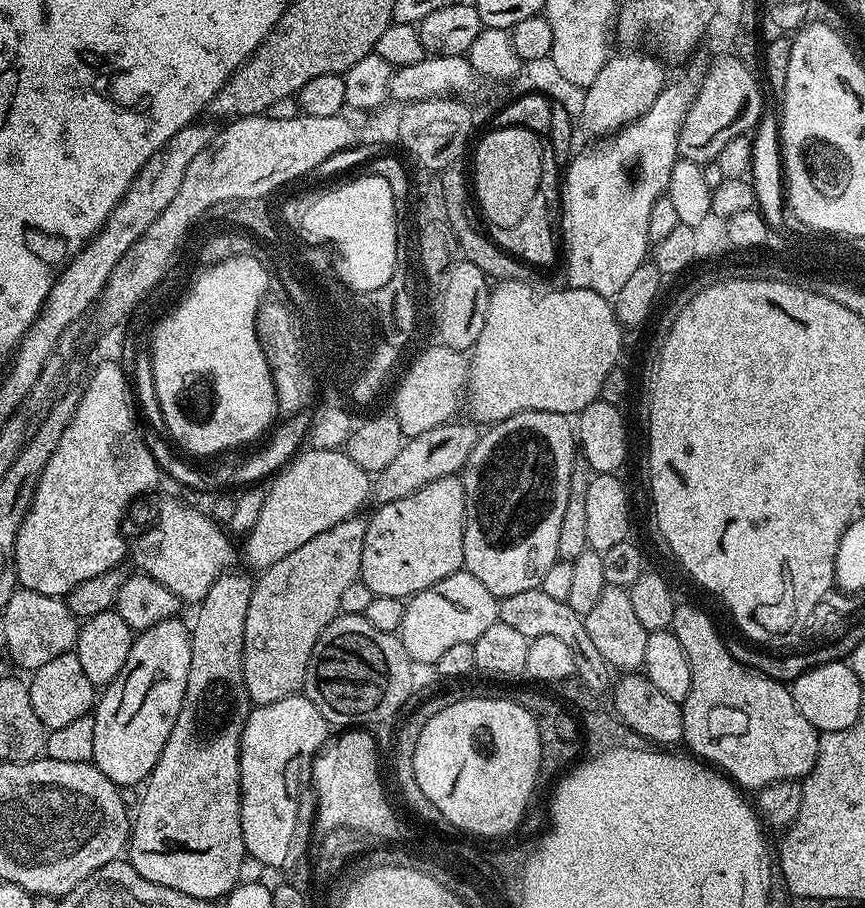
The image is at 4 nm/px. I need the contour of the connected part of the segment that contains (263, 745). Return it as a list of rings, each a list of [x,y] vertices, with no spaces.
[[[287,696],[278,702],[257,704],[249,711],[240,739],[240,809],[244,851],[264,864],[265,869],[296,864],[314,840],[316,790],[312,787],[312,762],[330,739],[330,725],[307,696]]]

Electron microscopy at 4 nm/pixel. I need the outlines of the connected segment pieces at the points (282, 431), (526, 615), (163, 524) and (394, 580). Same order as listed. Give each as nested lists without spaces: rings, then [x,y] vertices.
[[[306,406],[299,407],[292,414],[285,415],[269,433],[265,439],[266,444],[258,451],[246,457],[239,465],[232,462],[224,462],[221,464],[218,471],[202,472],[196,468],[192,468],[188,463],[178,458],[170,448],[171,443],[161,434],[144,432],[144,441],[147,448],[155,458],[155,462],[161,468],[161,471],[168,475],[176,482],[194,490],[212,490],[214,488],[222,488],[224,486],[234,486],[238,484],[240,488],[252,483],[259,483],[276,472],[281,470],[291,459],[293,459],[301,446],[305,443],[310,428],[310,422],[316,418],[315,411],[312,411]]]
[[[541,587],[534,590],[522,590],[522,594],[510,594],[499,601],[498,620],[499,623],[518,630],[528,641],[550,634],[553,638],[566,642],[566,646],[570,646],[570,650],[574,654],[576,671],[580,680],[586,682],[586,686],[590,686],[593,697],[609,695],[610,669],[608,663],[602,658],[602,654],[598,654],[598,649],[594,646],[590,634],[586,634],[584,618],[574,610],[570,610],[567,600],[553,598]]]
[[[168,500],[160,508],[160,513],[156,516],[156,525],[149,532],[144,532],[136,540],[136,549],[131,549],[130,556],[136,559],[136,564],[143,575],[154,578],[166,586],[182,602],[199,602],[214,586],[214,582],[220,573],[227,572],[233,567],[232,559],[236,552],[232,549],[232,544],[228,541],[229,533],[223,527],[219,528],[208,516],[203,516],[196,508],[184,509],[176,500]]]
[[[459,475],[443,476],[426,486],[422,490],[414,490],[414,494],[406,494],[406,498],[398,498],[398,502],[386,502],[375,509],[373,516],[367,517],[366,538],[362,542],[362,566],[360,567],[360,579],[366,586],[370,586],[373,596],[399,596],[407,598],[434,586],[434,582],[442,582],[450,574],[461,571],[464,568],[464,519],[466,518],[466,494],[464,493],[464,481]]]

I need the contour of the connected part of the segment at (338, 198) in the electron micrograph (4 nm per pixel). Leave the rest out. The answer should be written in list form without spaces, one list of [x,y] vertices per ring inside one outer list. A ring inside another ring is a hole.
[[[364,174],[357,180],[348,180],[345,184],[337,183],[330,196],[313,200],[309,208],[299,213],[298,223],[306,234],[310,234],[312,240],[330,242],[335,252],[335,259],[338,261],[338,276],[340,274],[354,291],[369,294],[386,286],[394,274],[398,250],[397,213],[398,203],[386,178]]]

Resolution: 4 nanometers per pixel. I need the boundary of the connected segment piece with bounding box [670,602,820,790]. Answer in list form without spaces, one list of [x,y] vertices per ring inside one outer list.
[[[677,603],[674,610],[672,633],[686,650],[686,662],[690,662],[690,694],[684,699],[684,738],[687,751],[703,763],[721,771],[741,789],[759,790],[773,782],[799,781],[812,771],[816,755],[820,752],[820,736],[816,728],[802,718],[798,706],[794,706],[789,685],[762,674],[757,668],[748,668],[728,653],[725,637],[720,637],[712,620],[700,608],[692,604]]]

